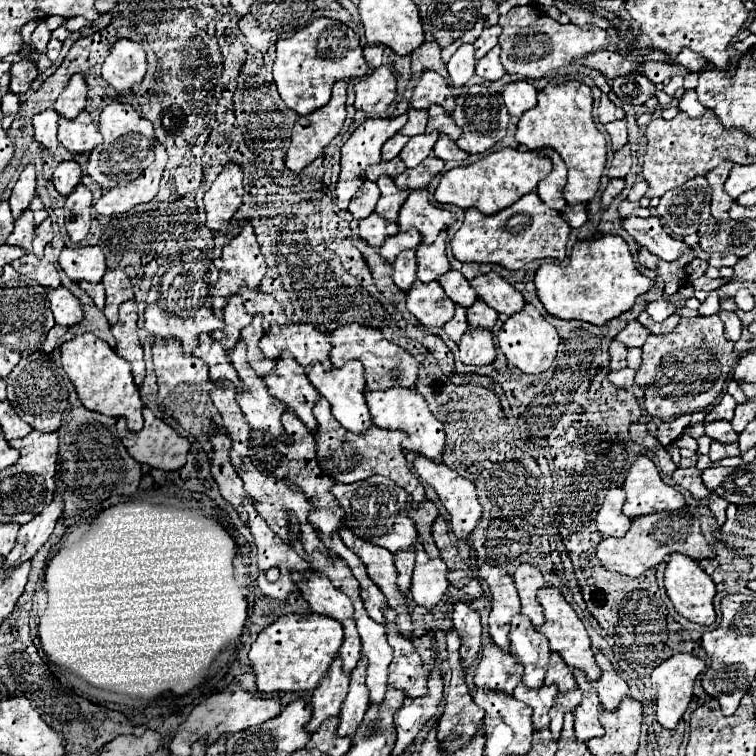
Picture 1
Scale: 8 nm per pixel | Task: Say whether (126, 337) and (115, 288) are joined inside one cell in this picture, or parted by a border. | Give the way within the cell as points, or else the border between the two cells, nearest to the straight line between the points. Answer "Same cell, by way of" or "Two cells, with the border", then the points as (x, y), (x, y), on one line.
Two cells, with the border (112, 326), (115, 323), (118, 323), (118, 308), (121, 306), (121, 303), (124, 303), (125, 301), (128, 301), (129, 299), (134, 299), (136, 297)

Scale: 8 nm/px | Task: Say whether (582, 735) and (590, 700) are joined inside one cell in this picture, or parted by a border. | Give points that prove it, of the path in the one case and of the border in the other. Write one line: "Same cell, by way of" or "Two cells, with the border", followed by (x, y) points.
Same cell, by way of (589, 718)

